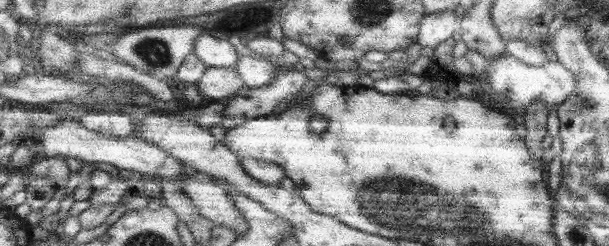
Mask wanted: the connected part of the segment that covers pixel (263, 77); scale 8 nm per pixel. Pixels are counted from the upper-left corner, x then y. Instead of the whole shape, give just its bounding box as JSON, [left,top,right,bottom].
[233,55,280,89]

